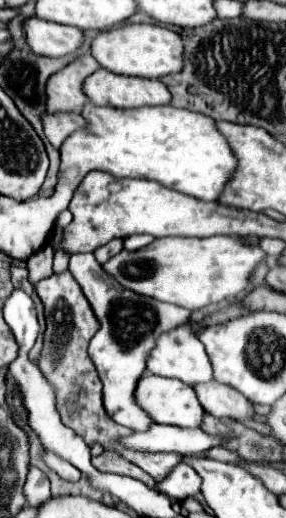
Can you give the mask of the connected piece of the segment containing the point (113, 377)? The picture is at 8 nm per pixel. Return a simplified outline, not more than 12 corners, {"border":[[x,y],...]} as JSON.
{"border":[[93,254],[69,272],[99,330],[89,356],[105,412],[145,430],[137,380],[157,338],[193,310],[121,286]]}

